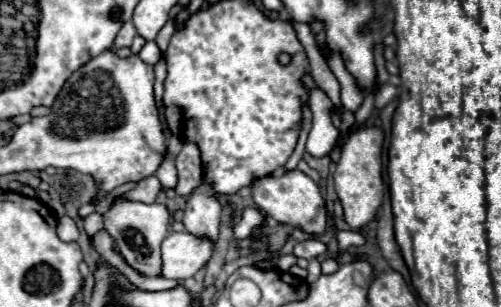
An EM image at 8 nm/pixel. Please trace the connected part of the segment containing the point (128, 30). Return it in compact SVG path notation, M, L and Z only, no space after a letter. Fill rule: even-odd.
M128 21L128 23L124 23L124 25L122 25L122 29L120 29L120 31L118 31L118 35L116 35L114 47L130 47L130 45L132 45L134 35L136 35L134 25L132 25L130 21Z

